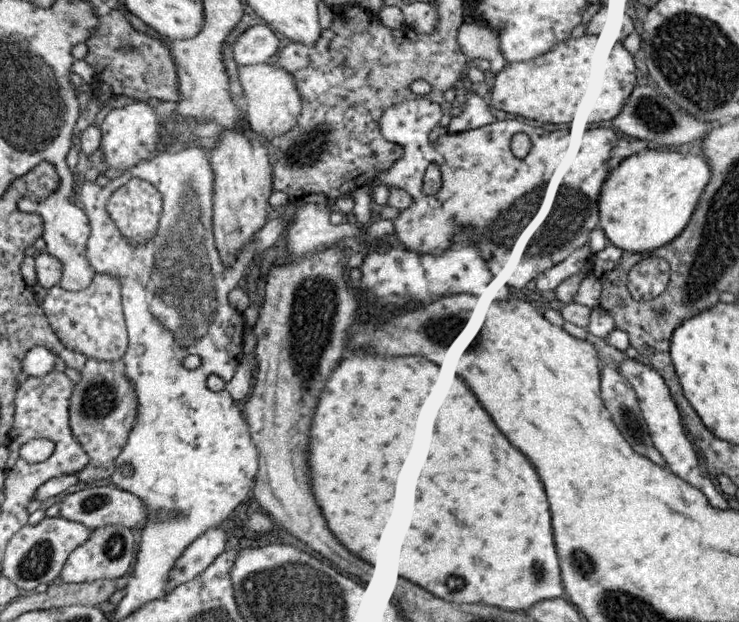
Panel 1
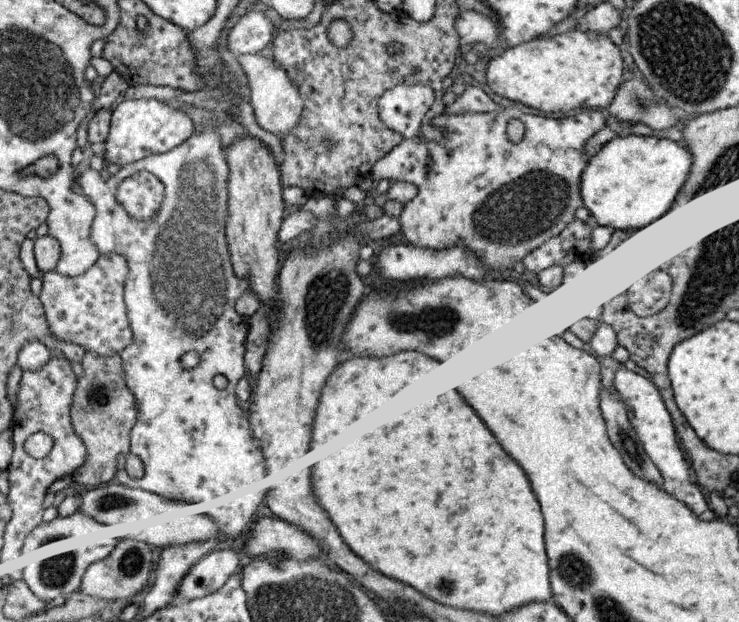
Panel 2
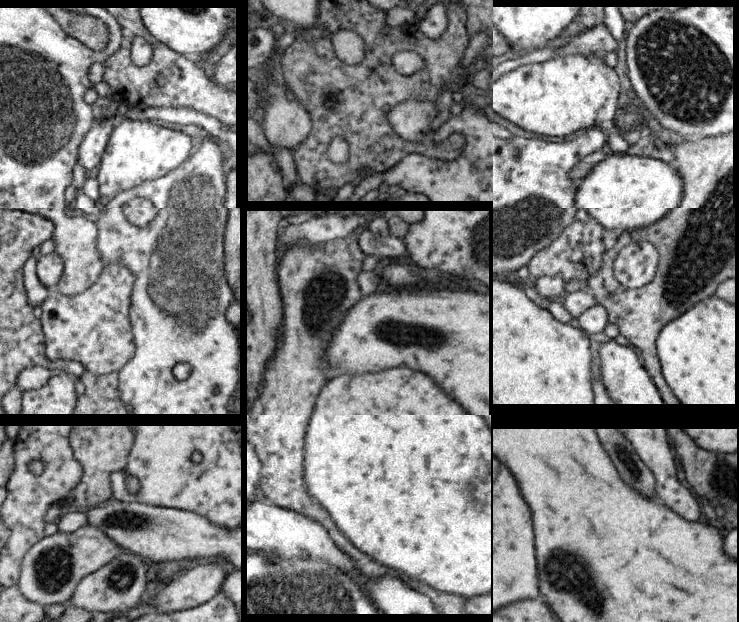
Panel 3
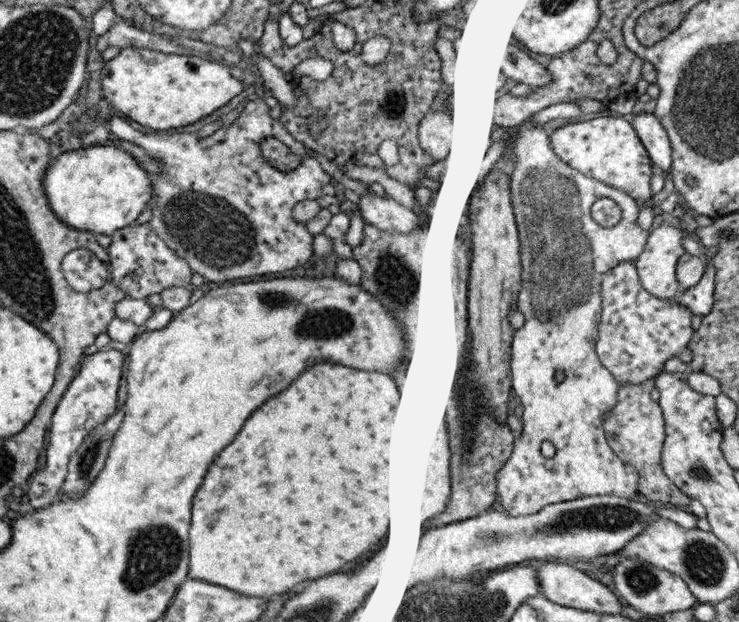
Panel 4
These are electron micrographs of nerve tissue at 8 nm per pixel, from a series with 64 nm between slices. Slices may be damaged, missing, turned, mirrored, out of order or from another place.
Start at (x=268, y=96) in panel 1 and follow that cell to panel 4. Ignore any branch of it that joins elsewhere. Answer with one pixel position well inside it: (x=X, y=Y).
(x=438, y=133)

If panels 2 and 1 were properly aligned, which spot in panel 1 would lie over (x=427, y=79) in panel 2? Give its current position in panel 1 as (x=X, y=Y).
(x=431, y=95)

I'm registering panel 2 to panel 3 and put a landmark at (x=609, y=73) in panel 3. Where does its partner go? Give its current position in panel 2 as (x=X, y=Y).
(x=610, y=55)

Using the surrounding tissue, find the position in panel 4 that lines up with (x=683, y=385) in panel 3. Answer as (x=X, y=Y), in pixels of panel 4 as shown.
(x=34, y=392)

